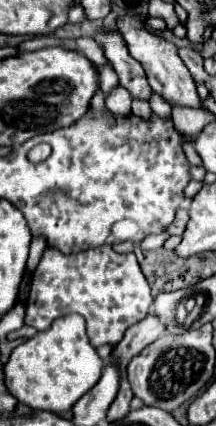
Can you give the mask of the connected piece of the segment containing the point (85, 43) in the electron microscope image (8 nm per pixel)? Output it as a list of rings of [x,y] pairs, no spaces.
[[[79,38],[76,41],[77,49],[90,61],[97,65],[104,65],[108,60],[104,57],[101,47],[91,38]]]

